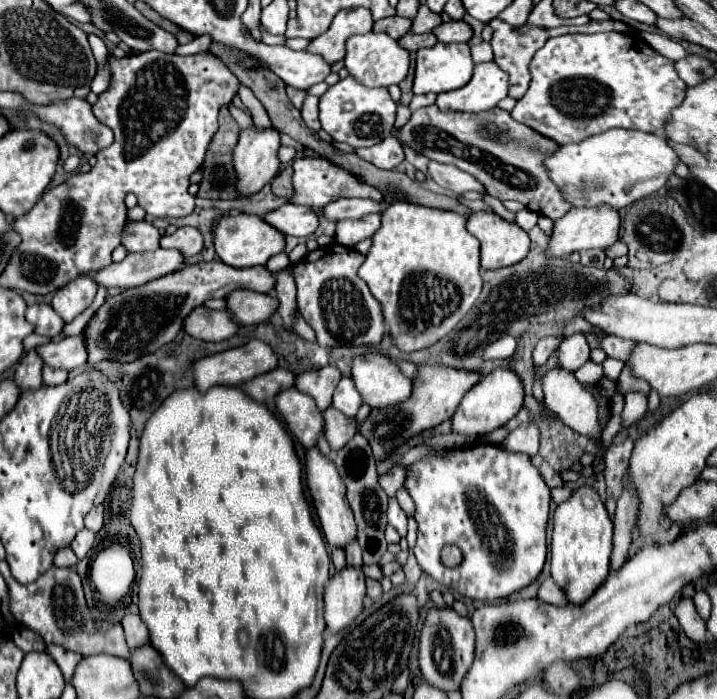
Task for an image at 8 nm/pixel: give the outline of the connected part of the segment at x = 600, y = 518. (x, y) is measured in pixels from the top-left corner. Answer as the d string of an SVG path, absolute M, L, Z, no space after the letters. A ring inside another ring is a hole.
M593 487L577 489L569 501L557 505L553 515L551 537L551 577L563 589L569 605L581 605L601 587L609 575L609 559L613 549L613 523L603 501Z

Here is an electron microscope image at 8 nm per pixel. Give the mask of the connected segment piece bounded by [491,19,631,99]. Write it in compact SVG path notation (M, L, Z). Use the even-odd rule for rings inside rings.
M493 19L491 27L495 31L493 35L493 53L495 53L495 63L509 75L509 97L513 99L521 99L525 95L525 91L529 89L531 83L531 73L529 73L529 63L535 55L535 51L539 51L547 39L563 35L563 33L597 33L597 31L623 31L623 33L631 33L631 29L623 23L623 21L615 21L615 19L607 19L607 21L589 21L587 25L581 27L557 27L557 29L533 29L533 27L521 27L521 29L513 29L511 25Z

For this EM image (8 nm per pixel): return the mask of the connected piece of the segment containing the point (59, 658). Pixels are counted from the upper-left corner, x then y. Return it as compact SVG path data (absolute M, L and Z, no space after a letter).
M47 645L47 647L45 647L45 653L53 657L53 661L55 661L55 663L59 665L59 669L61 669L65 681L69 683L75 665L81 661L81 655L77 655L77 653L73 653L73 651L65 651L63 647L57 647L57 645Z

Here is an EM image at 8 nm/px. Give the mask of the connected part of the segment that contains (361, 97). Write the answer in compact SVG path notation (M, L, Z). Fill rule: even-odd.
M351 77L335 83L333 87L329 87L325 91L325 95L319 97L319 121L321 121L323 129L335 141L349 143L355 149L377 145L385 137L389 137L393 131L395 115L397 115L397 103L391 99L391 95L385 87L377 87L377 89L363 87L361 83L357 83ZM347 105L351 105L349 111L347 111Z

